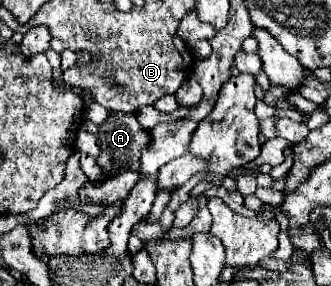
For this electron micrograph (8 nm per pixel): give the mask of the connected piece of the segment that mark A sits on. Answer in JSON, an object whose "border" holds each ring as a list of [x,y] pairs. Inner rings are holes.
{"border":[[[110,112],[108,120],[100,124],[98,142],[100,154],[96,156],[96,164],[102,168],[100,180],[108,180],[118,176],[132,160],[140,160],[142,150],[150,144],[150,134],[140,126],[136,114]]]}

